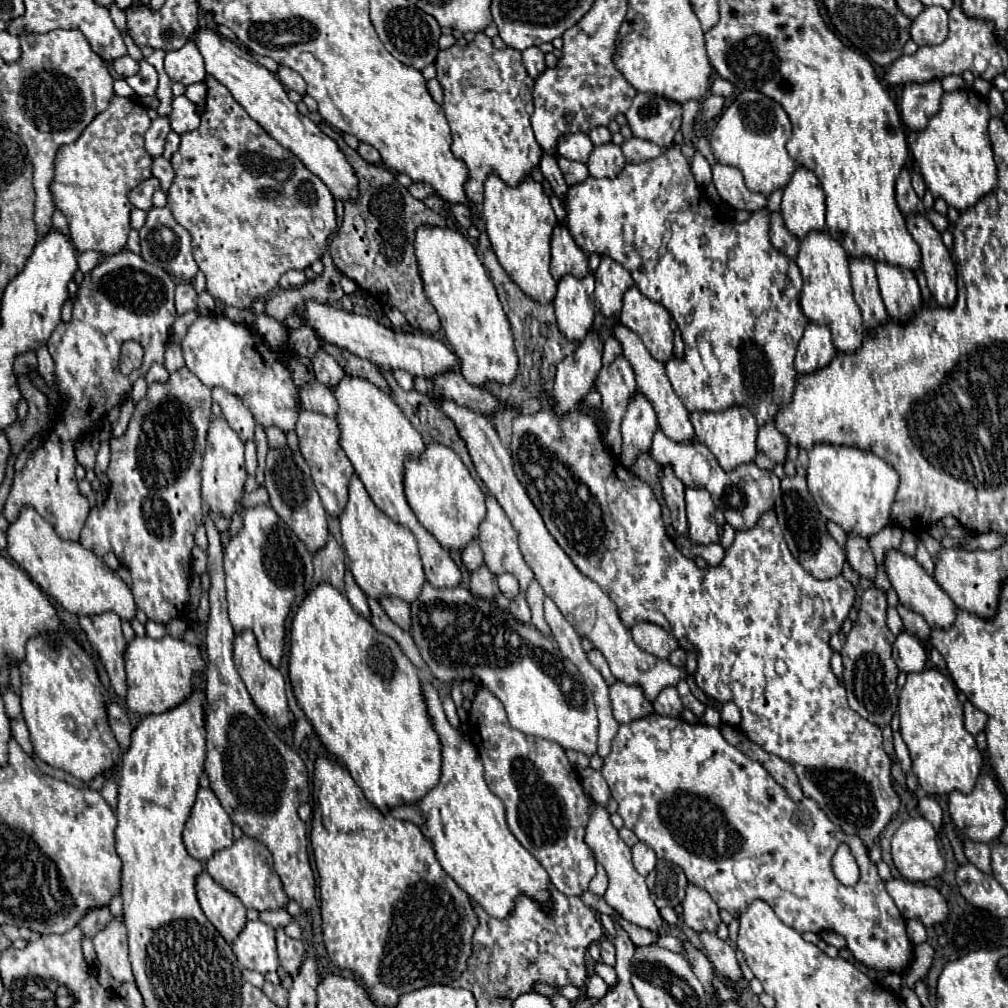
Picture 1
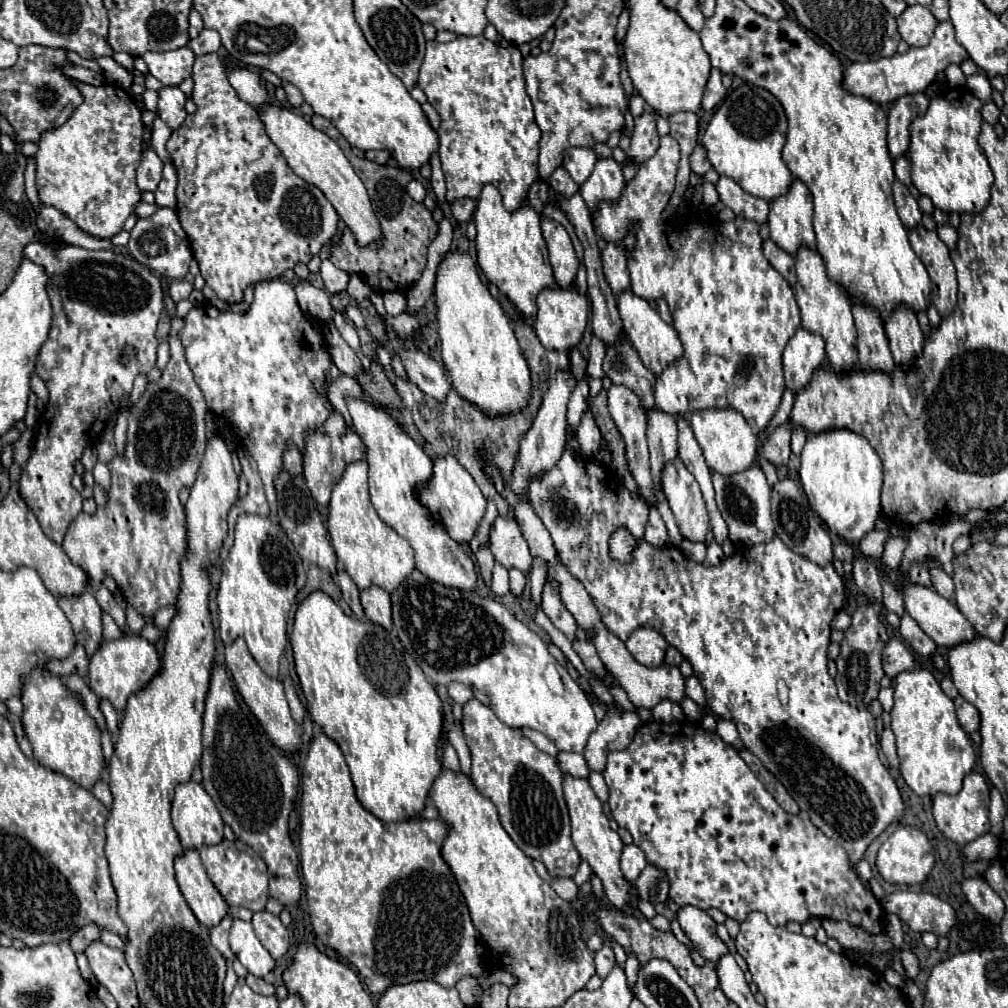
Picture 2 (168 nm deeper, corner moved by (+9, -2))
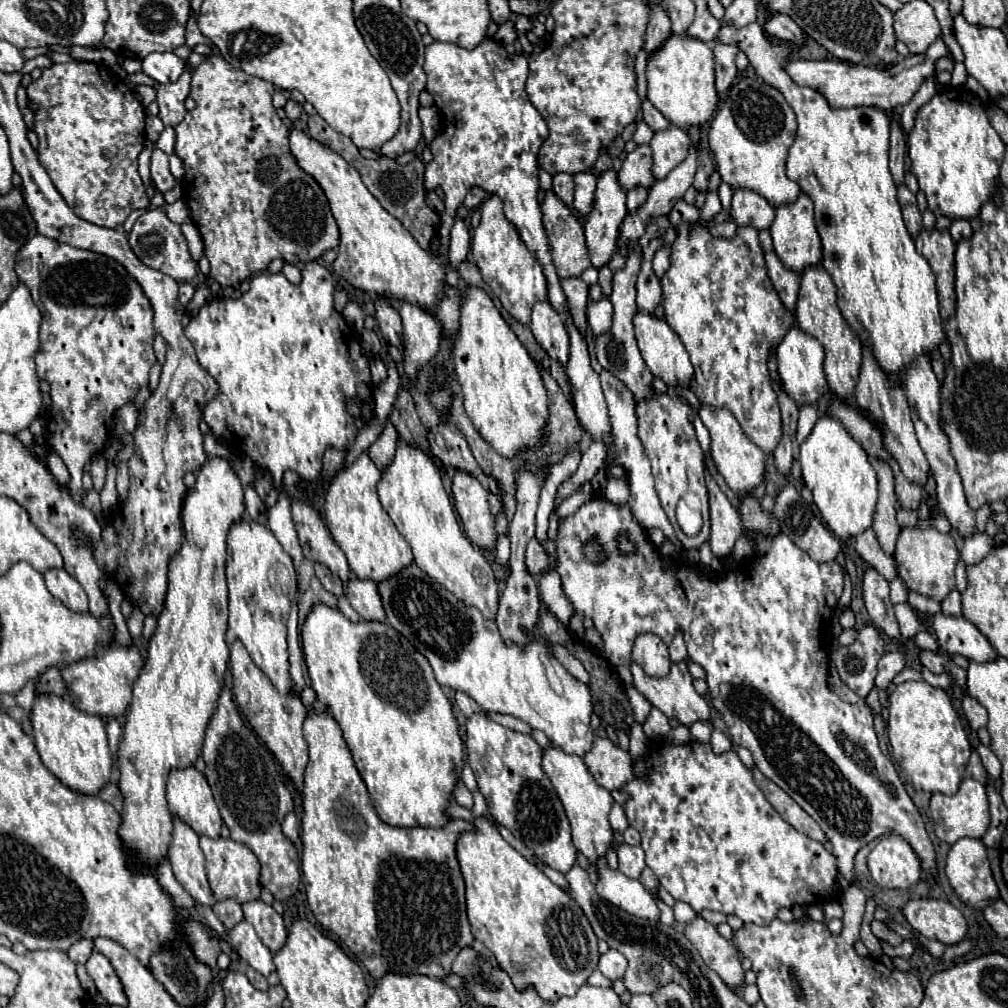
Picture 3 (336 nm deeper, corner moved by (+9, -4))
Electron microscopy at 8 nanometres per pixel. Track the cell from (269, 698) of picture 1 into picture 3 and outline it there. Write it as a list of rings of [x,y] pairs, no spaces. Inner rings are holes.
[[[238,640],[230,646],[230,672],[234,678],[234,696],[244,716],[248,718],[248,722],[252,724],[252,728],[256,730],[267,749],[274,754],[274,758],[280,762],[282,770],[288,774],[294,788],[302,792],[304,770],[308,764],[308,746],[302,736],[302,724],[308,714],[304,704],[296,696],[282,696],[264,676],[264,672],[250,660],[244,644]]]

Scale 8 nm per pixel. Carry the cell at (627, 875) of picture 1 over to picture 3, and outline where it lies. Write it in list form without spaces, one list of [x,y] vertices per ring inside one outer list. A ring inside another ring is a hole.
[[[550,744],[548,748],[542,748],[542,770],[550,778],[566,814],[568,814],[568,820],[572,826],[574,846],[590,860],[596,860],[598,856],[606,854],[608,846],[614,844],[612,828],[608,822],[608,814],[610,814],[610,808],[614,804],[612,794],[596,784],[596,780],[592,778],[592,774],[588,772],[588,768],[580,756],[566,754],[558,746]]]

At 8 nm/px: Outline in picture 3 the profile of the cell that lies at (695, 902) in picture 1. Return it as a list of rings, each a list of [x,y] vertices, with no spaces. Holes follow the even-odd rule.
[[[698,918],[684,928],[684,936],[694,944],[704,962],[724,978],[724,984],[732,990],[744,986],[744,970],[738,960],[738,950],[724,940],[712,924]]]

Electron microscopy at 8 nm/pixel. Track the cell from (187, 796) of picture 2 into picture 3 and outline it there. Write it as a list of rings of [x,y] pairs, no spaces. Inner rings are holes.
[[[194,766],[170,770],[168,782],[166,782],[166,798],[168,798],[170,812],[174,816],[182,818],[196,834],[204,834],[204,836],[210,836],[210,838],[218,838],[220,836],[222,816],[218,812],[218,806],[214,802],[212,790],[210,790],[204,774],[200,774]]]

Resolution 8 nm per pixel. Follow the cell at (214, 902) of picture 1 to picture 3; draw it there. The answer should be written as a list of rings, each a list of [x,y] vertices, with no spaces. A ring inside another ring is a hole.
[[[174,816],[172,844],[168,848],[168,860],[172,864],[176,880],[184,886],[188,894],[200,904],[214,906],[216,898],[212,896],[204,872],[204,854],[198,846],[198,834],[176,816]]]

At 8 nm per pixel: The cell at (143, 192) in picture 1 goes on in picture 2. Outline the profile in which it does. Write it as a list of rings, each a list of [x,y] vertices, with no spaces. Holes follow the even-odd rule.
[[[150,146],[142,152],[142,162],[136,170],[136,184],[140,192],[154,192],[160,182],[160,176],[162,176],[162,162]]]

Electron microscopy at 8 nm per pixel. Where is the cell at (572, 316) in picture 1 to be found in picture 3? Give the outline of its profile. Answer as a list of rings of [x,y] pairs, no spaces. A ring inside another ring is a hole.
[[[548,302],[534,304],[530,330],[538,340],[538,344],[548,352],[548,356],[562,366],[568,362],[568,350],[570,350],[570,340],[564,320],[566,318],[558,314]]]

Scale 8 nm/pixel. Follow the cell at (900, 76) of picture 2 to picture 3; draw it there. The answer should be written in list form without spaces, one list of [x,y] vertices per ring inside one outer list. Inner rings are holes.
[[[938,38],[926,54],[916,54],[898,60],[890,70],[868,68],[860,64],[850,64],[842,60],[788,60],[784,70],[798,86],[808,86],[820,92],[832,108],[856,108],[856,106],[876,106],[882,110],[892,110],[896,104],[908,104],[920,84],[934,74],[934,64],[938,58],[946,56],[948,48]]]

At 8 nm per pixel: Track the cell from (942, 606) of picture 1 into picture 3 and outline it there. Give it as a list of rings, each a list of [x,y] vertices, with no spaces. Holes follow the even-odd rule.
[[[938,612],[932,616],[932,630],[936,632],[940,648],[952,656],[960,654],[974,662],[992,662],[992,658],[998,658],[988,638],[964,618],[952,618]]]

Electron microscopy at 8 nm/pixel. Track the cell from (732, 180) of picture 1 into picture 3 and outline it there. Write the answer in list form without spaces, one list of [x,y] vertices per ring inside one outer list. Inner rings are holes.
[[[734,190],[732,196],[732,220],[738,226],[754,226],[756,230],[770,228],[774,218],[774,206],[770,206],[760,194],[750,190]]]

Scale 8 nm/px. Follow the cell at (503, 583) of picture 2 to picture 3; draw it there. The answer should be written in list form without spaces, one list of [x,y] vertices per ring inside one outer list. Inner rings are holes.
[[[506,532],[506,534],[500,534],[500,536],[498,536],[496,562],[498,562],[498,564],[506,564],[506,562],[508,562],[508,556],[510,556],[510,538],[508,538],[508,532]]]

